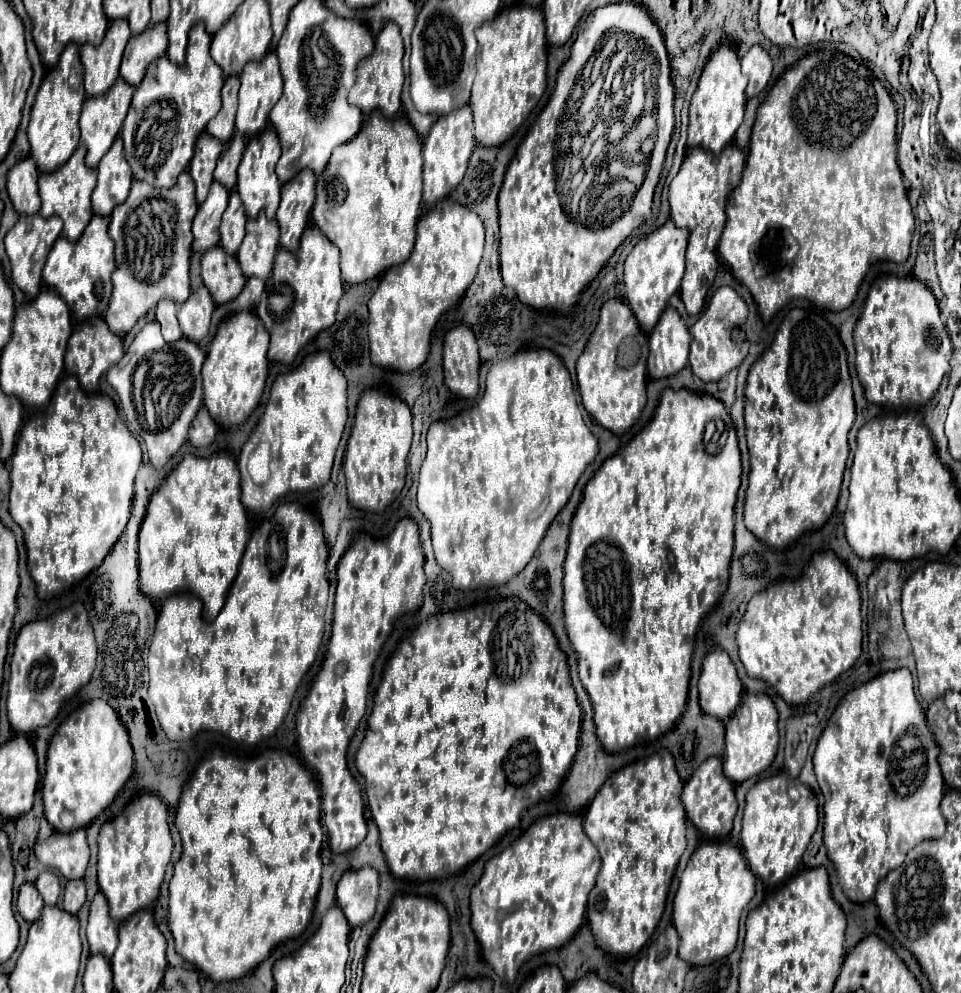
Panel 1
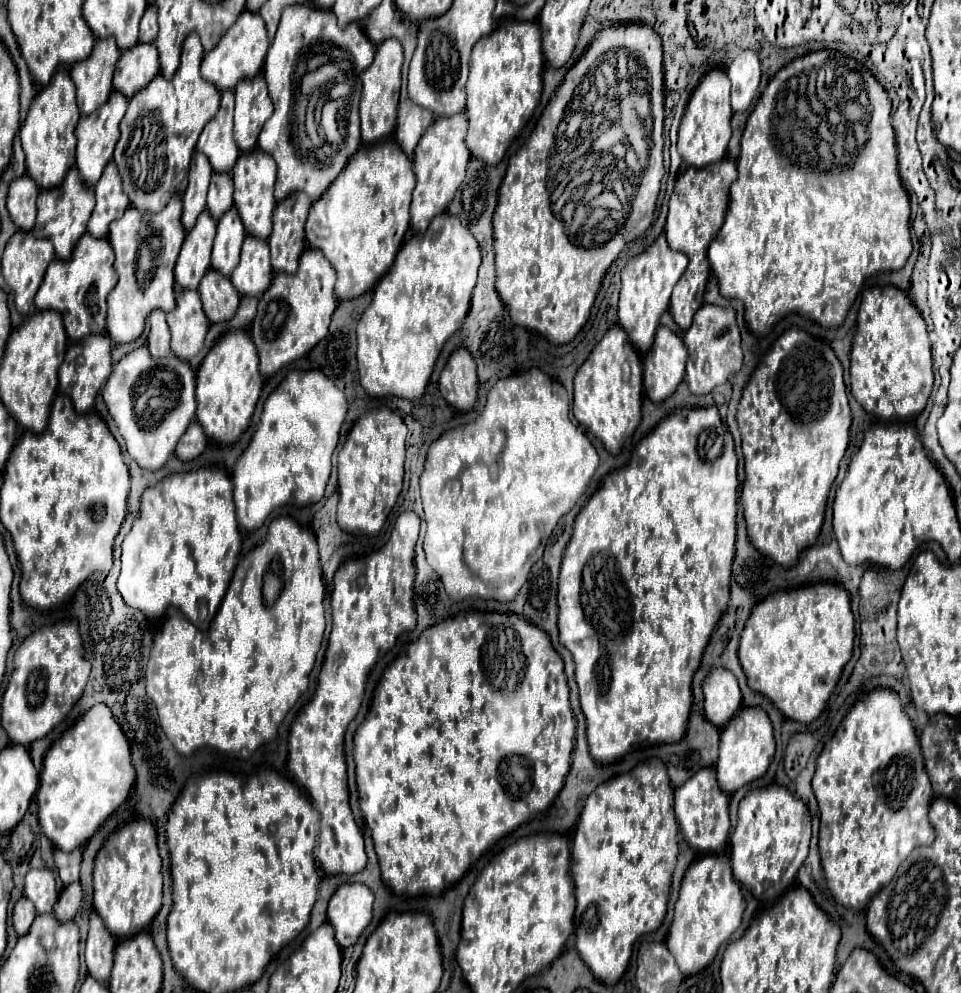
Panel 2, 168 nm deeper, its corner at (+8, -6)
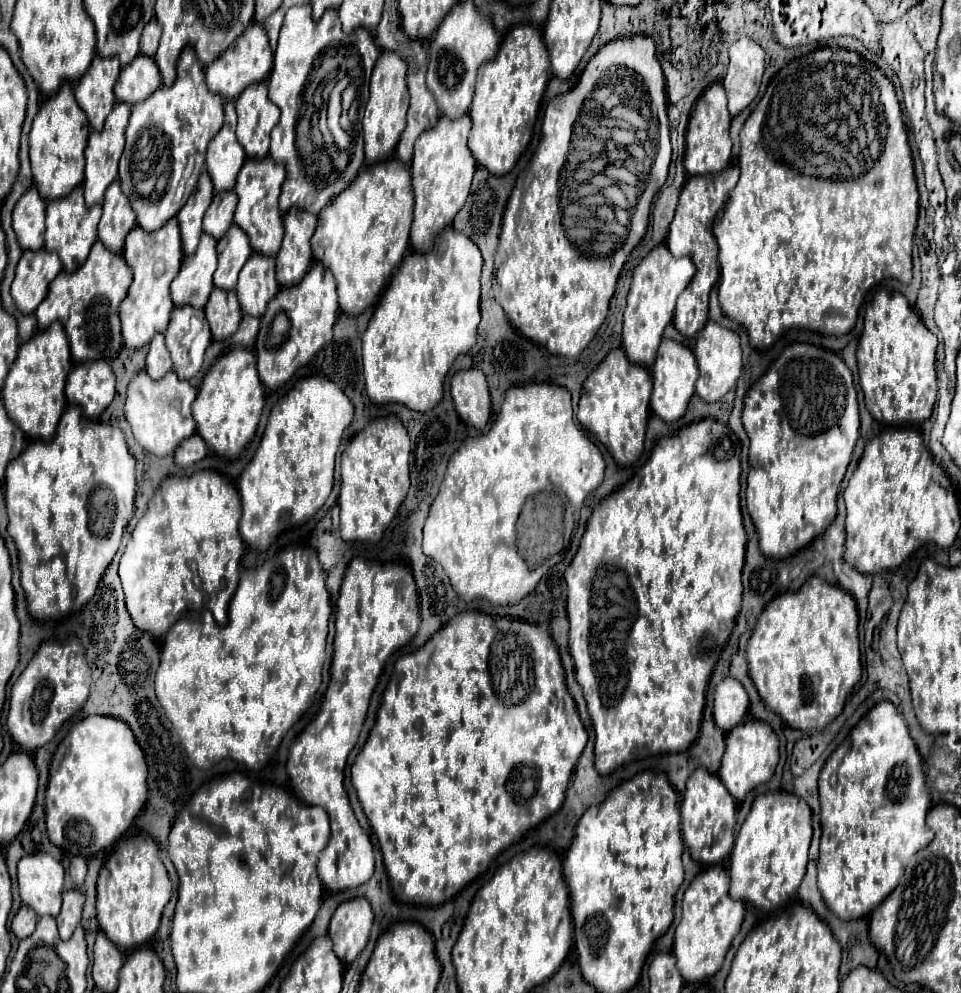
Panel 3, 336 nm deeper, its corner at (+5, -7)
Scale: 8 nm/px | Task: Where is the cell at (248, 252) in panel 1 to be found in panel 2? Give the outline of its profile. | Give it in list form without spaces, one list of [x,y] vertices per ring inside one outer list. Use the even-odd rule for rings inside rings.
[[[245,236],[241,260],[231,274],[233,286],[239,290],[239,294],[261,296],[263,290],[267,290],[267,286],[271,284],[271,278],[273,268],[269,264],[267,240]]]

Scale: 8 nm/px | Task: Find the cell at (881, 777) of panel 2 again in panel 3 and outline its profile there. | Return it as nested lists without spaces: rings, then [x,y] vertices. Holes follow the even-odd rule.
[[[890,701],[874,705],[826,761],[820,773],[820,807],[822,841],[818,857],[818,889],[824,903],[838,919],[864,919],[894,891],[912,855],[932,839],[932,831],[924,823],[930,809],[930,791],[922,771],[922,759],[902,713]]]

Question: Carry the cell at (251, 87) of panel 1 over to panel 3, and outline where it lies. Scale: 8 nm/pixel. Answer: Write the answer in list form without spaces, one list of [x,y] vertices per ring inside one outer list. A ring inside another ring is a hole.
[[[266,83],[248,87],[236,99],[238,141],[250,159],[264,159],[270,147],[270,131],[280,121],[280,111],[266,95]]]

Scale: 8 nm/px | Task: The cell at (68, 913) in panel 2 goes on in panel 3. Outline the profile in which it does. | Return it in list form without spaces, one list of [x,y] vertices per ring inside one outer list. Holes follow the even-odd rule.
[[[72,889],[72,891],[64,891],[62,899],[64,899],[62,901],[62,911],[56,917],[58,919],[58,933],[60,933],[60,939],[70,939],[76,925],[80,923],[84,895],[80,891]]]

